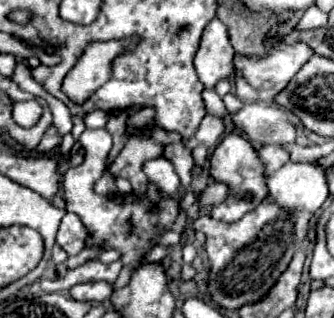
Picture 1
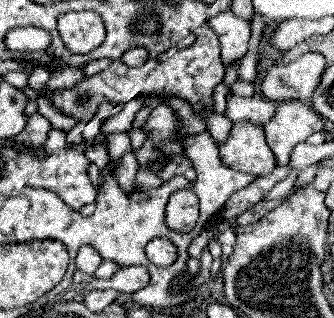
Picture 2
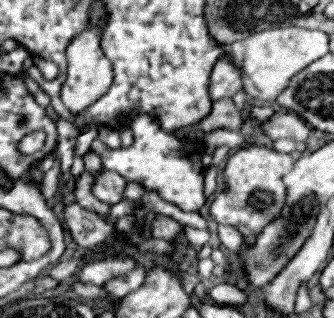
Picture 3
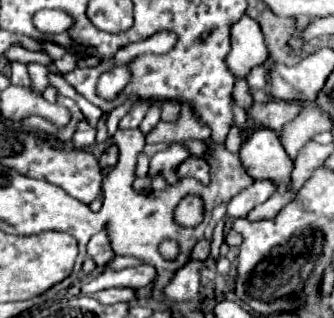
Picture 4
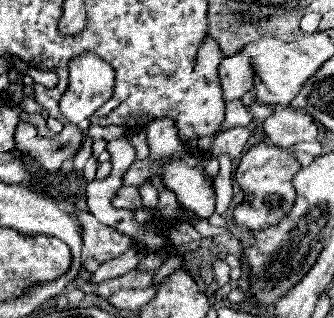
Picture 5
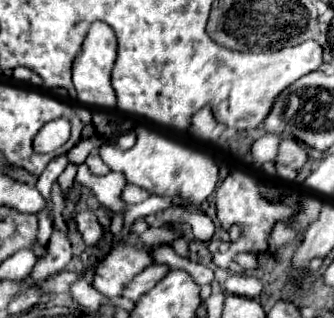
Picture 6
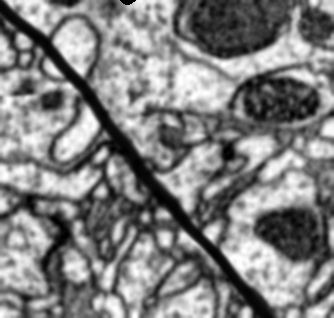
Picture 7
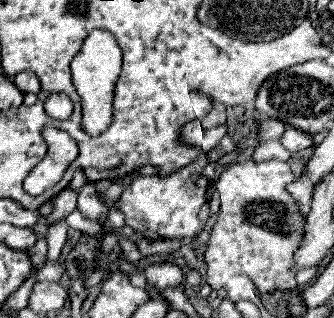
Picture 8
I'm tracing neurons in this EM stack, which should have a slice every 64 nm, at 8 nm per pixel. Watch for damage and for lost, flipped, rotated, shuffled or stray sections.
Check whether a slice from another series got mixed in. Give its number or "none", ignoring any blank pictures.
none

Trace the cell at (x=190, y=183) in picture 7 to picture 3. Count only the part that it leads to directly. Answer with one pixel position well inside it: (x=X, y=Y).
(x=173, y=166)

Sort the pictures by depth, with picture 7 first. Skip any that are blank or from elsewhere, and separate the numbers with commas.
7, 8, 6, 3, 5, 1, 4, 2

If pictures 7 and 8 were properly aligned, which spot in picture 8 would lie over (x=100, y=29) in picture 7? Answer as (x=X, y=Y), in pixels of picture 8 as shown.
(x=120, y=49)

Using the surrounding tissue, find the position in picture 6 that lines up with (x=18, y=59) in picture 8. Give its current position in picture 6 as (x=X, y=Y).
(x=15, y=52)

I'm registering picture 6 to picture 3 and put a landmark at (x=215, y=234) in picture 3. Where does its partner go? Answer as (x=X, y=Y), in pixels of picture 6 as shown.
(x=224, y=223)

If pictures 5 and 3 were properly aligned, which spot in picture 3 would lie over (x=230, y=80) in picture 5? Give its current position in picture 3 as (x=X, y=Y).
(x=222, y=74)

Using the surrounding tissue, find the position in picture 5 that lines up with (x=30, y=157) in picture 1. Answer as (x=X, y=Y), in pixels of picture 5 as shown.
(x=56, y=169)

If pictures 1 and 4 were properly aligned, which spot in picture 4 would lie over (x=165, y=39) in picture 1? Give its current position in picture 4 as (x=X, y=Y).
(x=195, y=41)

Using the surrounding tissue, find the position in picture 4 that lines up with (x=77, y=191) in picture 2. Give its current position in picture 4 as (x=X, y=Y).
(x=88, y=187)

